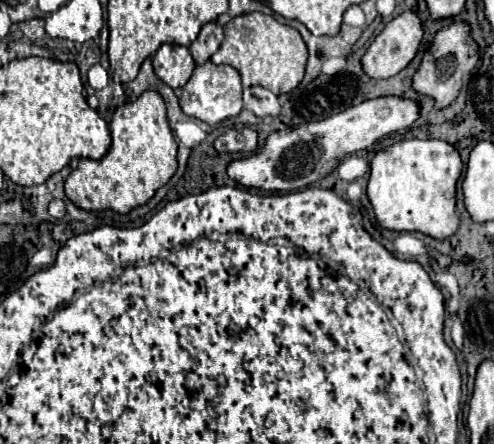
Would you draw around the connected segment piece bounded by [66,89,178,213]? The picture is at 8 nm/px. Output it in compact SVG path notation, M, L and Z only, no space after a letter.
M144 91L136 101L126 103L124 107L118 107L112 114L110 121L110 133L112 133L112 145L108 153L100 161L92 159L80 159L78 169L74 169L68 179L66 179L66 197L86 209L86 211L102 211L102 209L112 209L116 213L128 213L140 205L144 205L152 195L168 183L168 179L176 171L176 141L172 135L172 129L166 119L166 105L164 99L160 97L158 91Z

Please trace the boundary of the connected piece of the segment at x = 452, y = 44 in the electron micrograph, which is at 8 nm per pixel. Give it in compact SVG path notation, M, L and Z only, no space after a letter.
M450 23L446 29L438 31L432 45L424 53L424 59L412 77L412 89L420 95L428 95L434 101L434 109L448 107L462 87L462 77L470 73L478 63L478 45L470 37L470 29L466 23Z

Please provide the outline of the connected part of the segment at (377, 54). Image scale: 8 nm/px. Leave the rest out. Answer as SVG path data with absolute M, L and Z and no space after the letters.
M406 11L398 17L394 17L390 23L386 23L382 33L366 49L366 53L362 57L364 73L372 79L388 79L388 77L398 75L414 59L414 55L418 51L418 45L422 41L422 35L424 35L422 23L420 23L418 15L414 15L412 11Z

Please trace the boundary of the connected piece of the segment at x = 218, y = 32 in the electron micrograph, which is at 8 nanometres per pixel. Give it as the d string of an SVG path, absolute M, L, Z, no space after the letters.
M212 21L212 23L206 23L202 29L200 29L200 35L198 39L190 45L190 53L196 61L196 65L204 65L220 47L224 39L224 29Z

